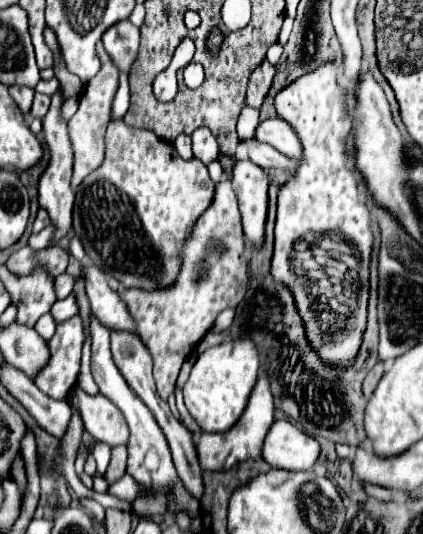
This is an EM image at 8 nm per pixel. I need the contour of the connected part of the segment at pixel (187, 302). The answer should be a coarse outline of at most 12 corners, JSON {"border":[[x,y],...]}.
{"border":[[231,179],[167,289],[123,289],[167,399],[181,365],[247,291]]}

